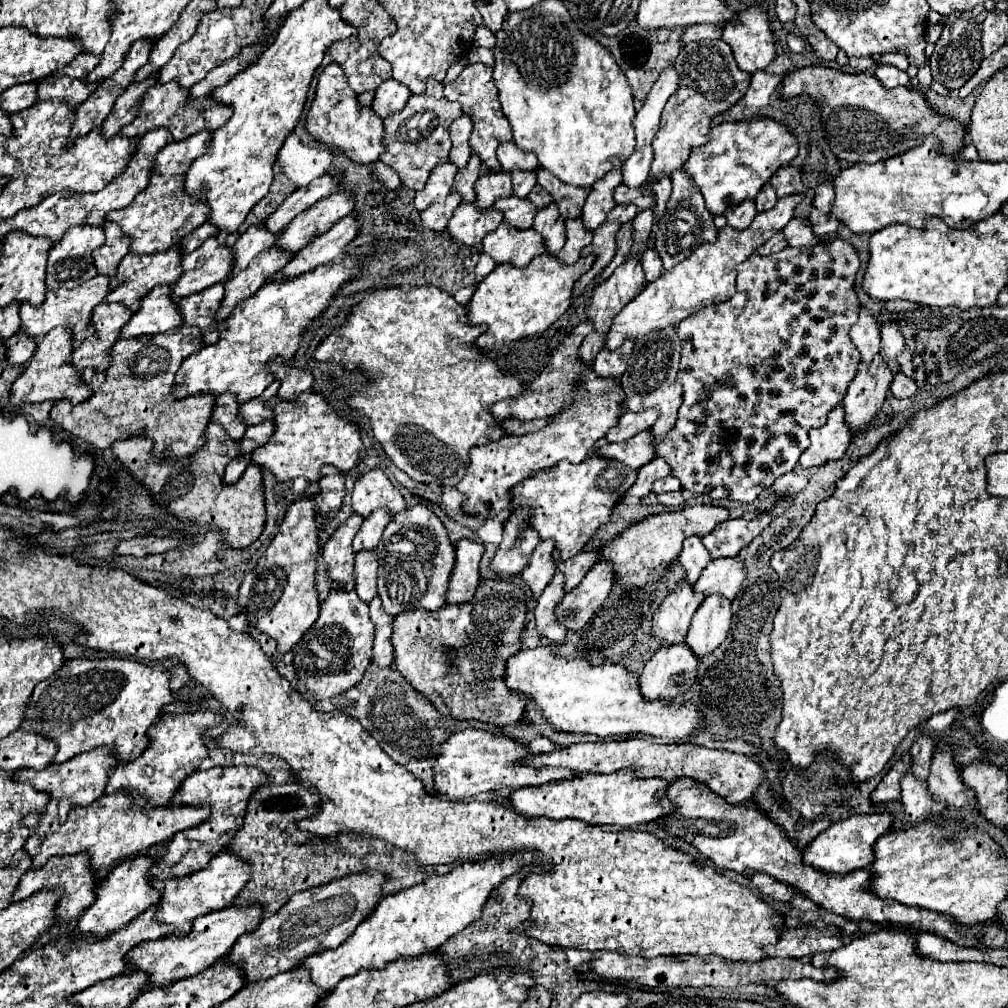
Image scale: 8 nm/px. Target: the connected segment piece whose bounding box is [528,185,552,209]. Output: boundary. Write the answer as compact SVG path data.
M536 185L532 191L530 191L530 195L528 195L528 199L538 207L538 209L542 209L542 207L546 207L548 203L552 203L552 197L548 197L548 193L546 191L542 191L540 189L540 185Z

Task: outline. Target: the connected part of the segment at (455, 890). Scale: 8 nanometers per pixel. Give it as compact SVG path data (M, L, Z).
M532 851L516 855L494 855L486 861L464 863L446 875L430 877L414 887L386 895L380 899L374 913L362 921L338 949L310 955L302 961L302 965L310 969L312 981L318 987L332 991L340 979L352 977L360 969L382 969L386 963L400 957L418 957L420 953L436 951L448 937L460 933L470 923L480 919L484 903L506 877L518 873L526 865L536 863L538 861Z

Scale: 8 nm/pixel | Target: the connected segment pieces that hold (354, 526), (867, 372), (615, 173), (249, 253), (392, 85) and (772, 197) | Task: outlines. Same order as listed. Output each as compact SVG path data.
M350 515L348 521L344 521L334 533L332 537L324 543L322 549L322 559L328 565L328 573L334 579L334 583L342 585L344 589L352 589L354 587L354 557L356 551L352 549L352 539L358 533L360 525L362 525L362 517L360 515Z
M876 355L870 363L860 363L860 369L842 401L846 409L846 423L852 431L862 431L880 411L892 377L892 371L884 365L880 355Z
M616 161L612 171L600 181L596 181L596 185L592 185L592 193L588 195L586 205L582 209L582 219L586 229L594 231L600 223L606 221L606 215L614 209L616 205L614 189L620 185L620 169L622 169L622 161Z
M264 223L260 225L252 225L244 235L240 235L240 239L236 241L238 245L234 247L234 257L236 257L236 265L234 265L234 273L242 271L248 267L248 263L262 253L264 249L276 245L276 237L280 237L280 233L272 233L266 229Z
M386 79L378 89L376 89L376 99L372 103L372 109L376 115L380 117L388 117L392 113L398 113L400 109L404 109L404 105L408 103L410 97L410 89L402 83L398 83L396 79Z
M766 183L762 189L760 189L760 193L756 195L756 207L758 207L758 211L762 213L762 211L768 211L768 209L772 209L774 205L776 205L776 201L778 201L778 197L776 197L776 191L772 189L772 185L770 183Z

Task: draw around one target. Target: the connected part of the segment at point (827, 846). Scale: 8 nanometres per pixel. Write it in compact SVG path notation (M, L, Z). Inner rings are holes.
M880 813L880 815L852 815L844 821L838 821L836 825L830 825L816 841L812 841L804 849L804 861L824 873L840 873L846 875L856 869L866 869L874 861L872 845L876 839L892 829L894 815L892 813Z

